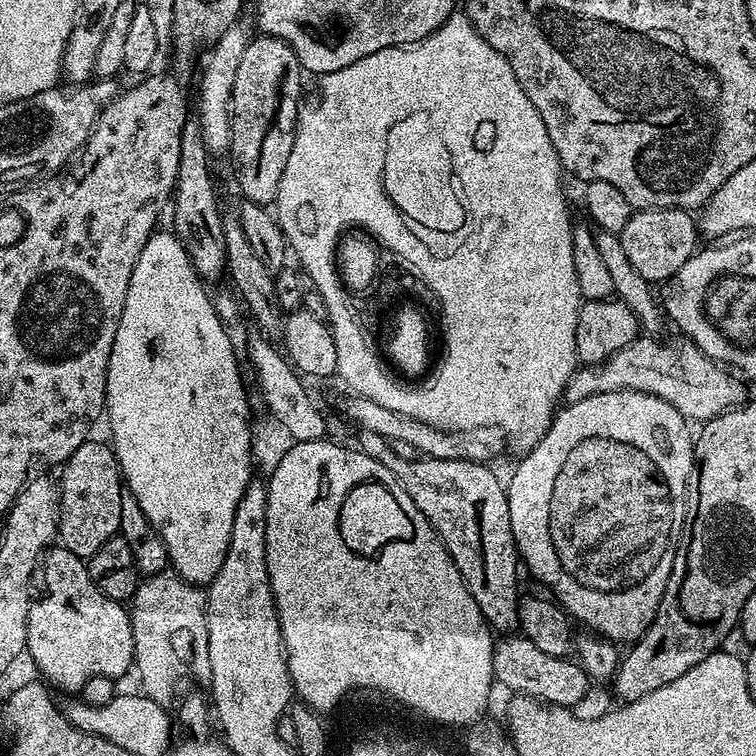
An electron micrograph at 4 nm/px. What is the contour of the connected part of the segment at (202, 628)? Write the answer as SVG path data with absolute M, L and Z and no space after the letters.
M171 570L147 577L136 589L130 601L130 615L136 655L134 672L140 675L143 695L168 706L172 699L177 699L180 684L187 680L202 686L209 683L207 614L205 589L186 582Z

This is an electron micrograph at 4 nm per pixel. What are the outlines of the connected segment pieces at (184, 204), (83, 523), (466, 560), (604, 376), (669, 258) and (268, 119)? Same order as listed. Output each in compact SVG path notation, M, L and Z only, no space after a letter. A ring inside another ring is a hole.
M189 118L182 130L182 150L178 158L174 203L170 208L170 228L182 242L194 270L205 282L223 277L228 267L228 255L224 249L222 234L222 207L216 202L216 186L212 182L212 168L208 165L208 159L210 153L202 138L200 121Z
M89 438L59 469L60 526L58 540L70 554L87 558L102 550L102 542L117 535L122 518L122 494L125 485L120 475L120 464L116 461L111 443L104 444L97 438Z
M365 428L359 429L359 451L365 452L370 458L382 462L394 478L410 494L414 506L422 510L422 514L432 523L432 528L444 544L444 549L450 554L454 566L464 579L464 585L470 590L470 598L478 606L478 610L489 624L489 628L499 635L511 635L519 629L520 610L518 595L516 596L516 564L518 568L518 553L514 534L510 526L510 510L508 509L508 489L503 479L499 480L490 469L479 459L474 460L433 460L417 458L407 460L394 454L391 443L382 438L382 434L374 434Z
M641 334L600 364L577 367L564 388L563 403L582 402L582 398L590 398L594 394L641 392L654 394L662 398L662 402L670 402L670 406L674 406L674 410L678 410L678 414L682 414L689 422L710 421L745 403L746 384L743 379L726 370L725 365L717 364L702 354L692 340L675 339L659 344L659 339Z
M642 208L633 211L630 222L626 222L618 235L622 250L626 250L626 258L630 258L634 270L638 270L638 274L649 282L667 282L698 251L697 217L682 208Z
M257 35L255 38L249 39L246 50L242 54L242 63L238 66L238 75L234 77L234 86L232 87L232 143L230 145L230 157L232 156L232 168L236 171L236 184L240 187L241 197L255 204L263 204L265 206L275 205L276 195L278 194L278 186L282 186L282 173L286 171L286 161L290 159L290 146L294 146L294 138L296 137L296 122L302 111L300 105L300 60L296 57L296 52L291 48L287 39L278 36Z

